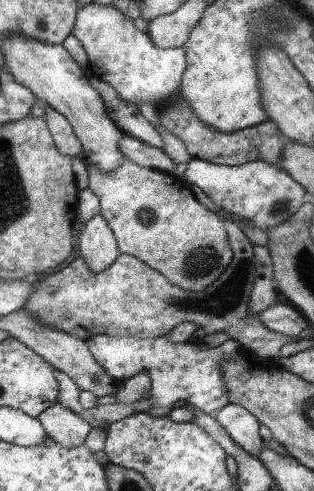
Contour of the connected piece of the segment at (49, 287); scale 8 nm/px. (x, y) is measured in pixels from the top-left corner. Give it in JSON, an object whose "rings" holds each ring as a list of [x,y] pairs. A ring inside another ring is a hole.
{"rings":[[[234,221],[230,222],[230,226],[228,226],[228,236],[232,236],[232,252],[236,252],[236,260],[232,260],[232,264],[228,265],[228,271],[224,271],[216,282],[207,286],[203,291],[194,293],[181,289],[166,279],[161,272],[144,264],[144,261],[139,258],[126,253],[121,252],[108,268],[100,272],[93,271],[82,257],[76,256],[66,268],[38,276],[39,279],[21,310],[36,317],[41,325],[49,329],[85,341],[96,335],[155,339],[169,335],[180,323],[194,323],[198,328],[202,328],[207,335],[226,333],[239,342],[243,350],[269,361],[277,362],[280,358],[280,348],[284,344],[292,342],[294,338],[269,329],[256,313],[249,311],[249,303],[255,288],[254,279],[256,278],[253,243],[246,237],[243,230],[238,225],[236,226],[236,223],[234,224]]]}

